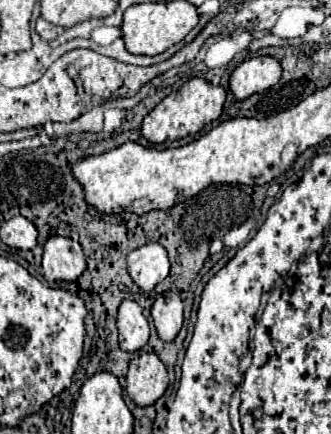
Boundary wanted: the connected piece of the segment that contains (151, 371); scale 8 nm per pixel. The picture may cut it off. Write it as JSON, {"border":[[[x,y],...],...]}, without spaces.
{"border":[[[142,352],[130,362],[126,376],[126,394],[138,406],[154,404],[168,388],[168,372],[160,358]]]}

